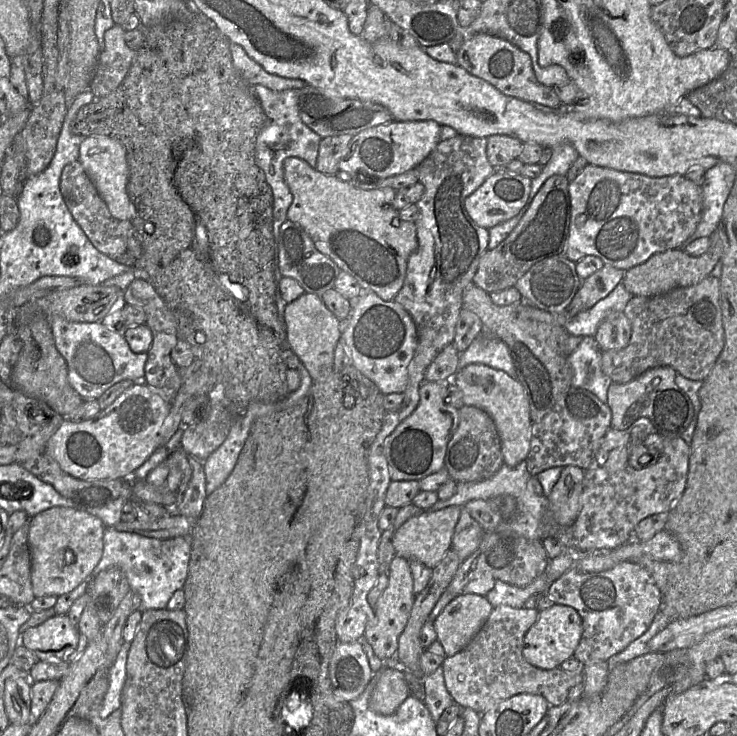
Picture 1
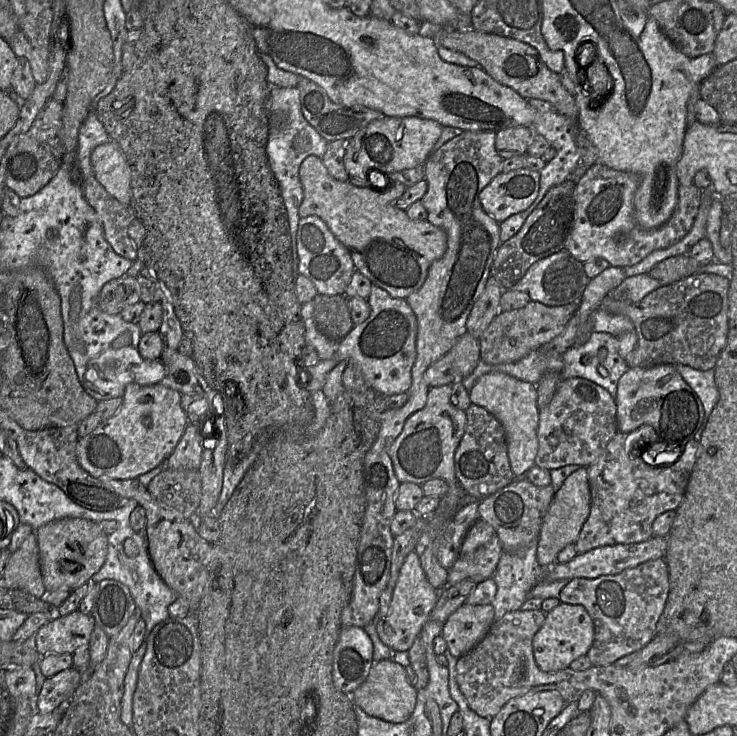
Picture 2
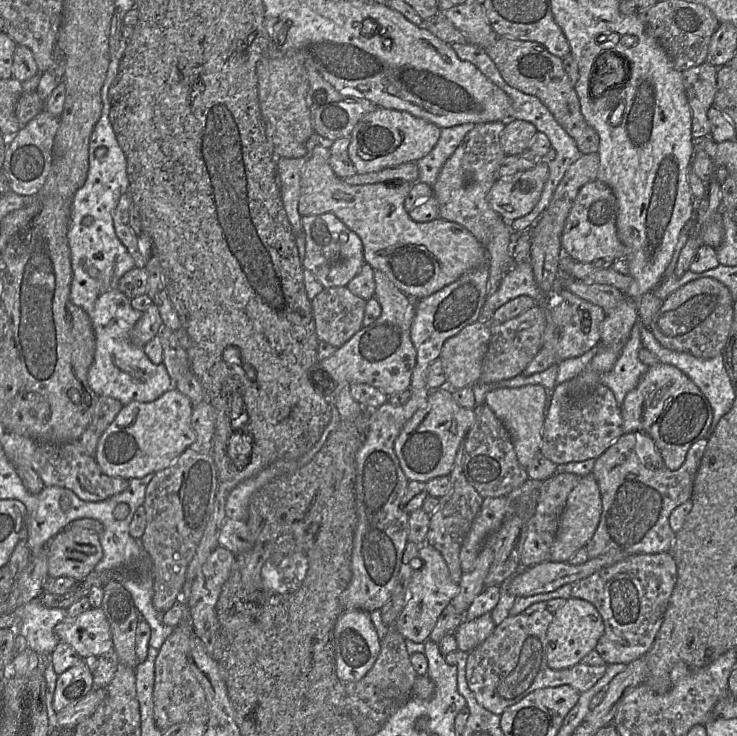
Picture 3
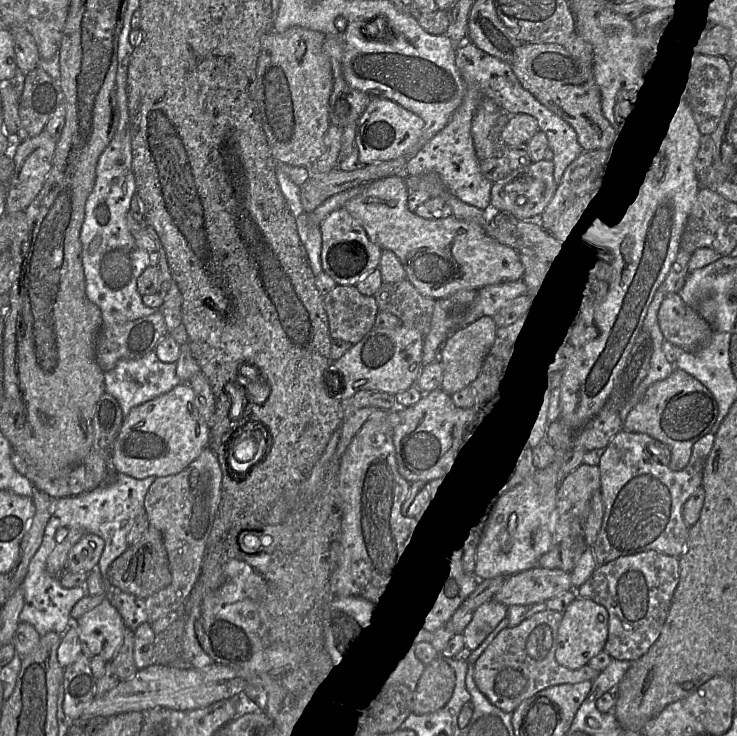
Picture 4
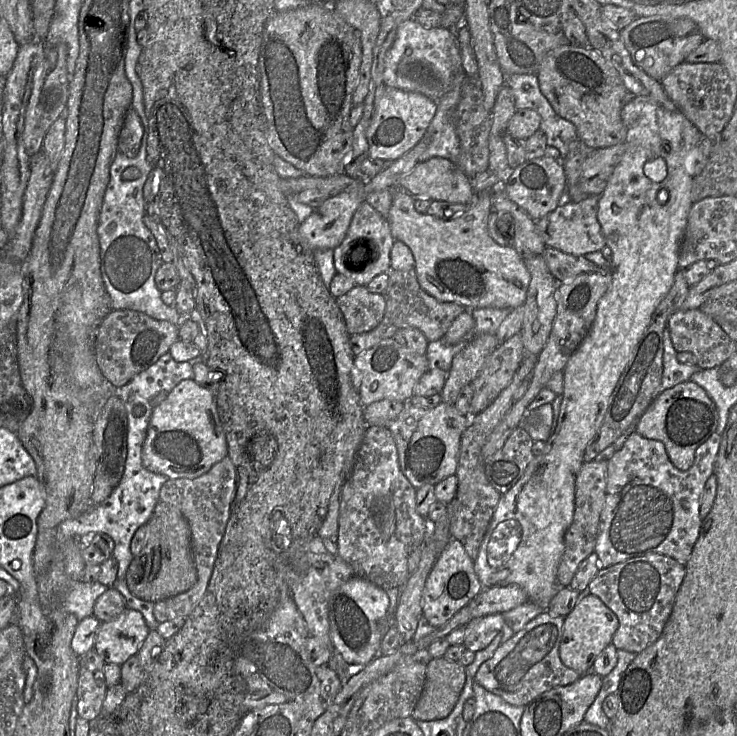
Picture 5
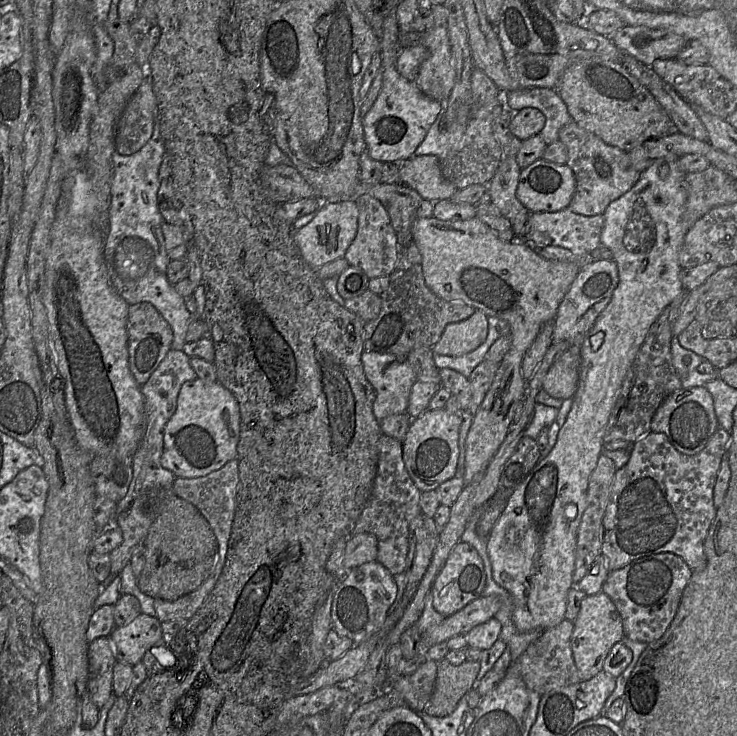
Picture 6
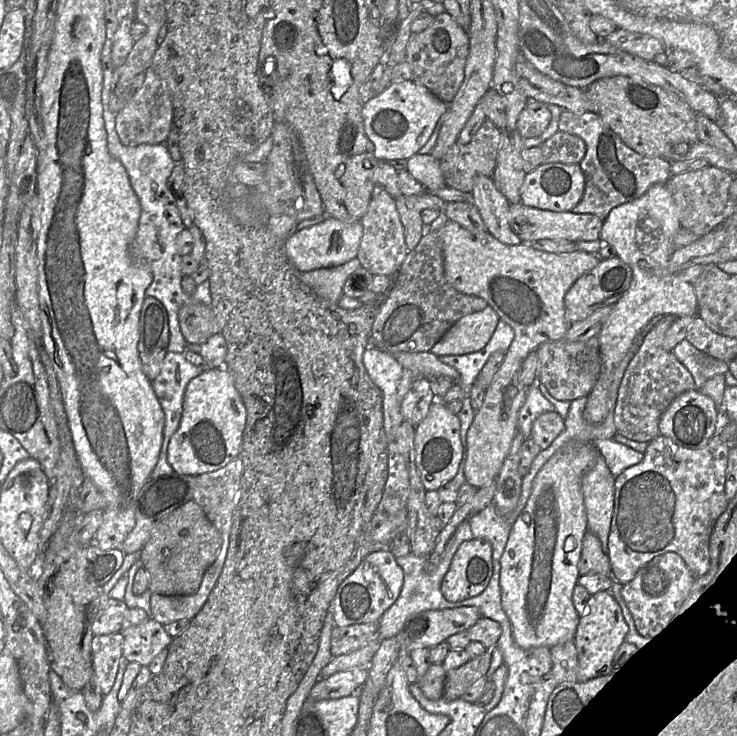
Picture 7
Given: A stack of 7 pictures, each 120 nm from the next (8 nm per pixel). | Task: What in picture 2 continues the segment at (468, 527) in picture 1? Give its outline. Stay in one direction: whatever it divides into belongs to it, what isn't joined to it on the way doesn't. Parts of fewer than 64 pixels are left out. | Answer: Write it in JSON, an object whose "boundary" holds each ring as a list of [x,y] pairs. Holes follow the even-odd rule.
{"boundary":[[[481,519],[476,520],[465,535],[458,558],[447,569],[447,586],[462,580],[479,584],[491,578],[503,552],[493,527]]]}

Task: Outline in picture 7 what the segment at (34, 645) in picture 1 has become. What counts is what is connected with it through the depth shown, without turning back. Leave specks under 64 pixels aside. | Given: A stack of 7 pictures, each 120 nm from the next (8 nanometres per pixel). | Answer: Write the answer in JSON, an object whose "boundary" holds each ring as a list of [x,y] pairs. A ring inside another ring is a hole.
{"boundary":[[[153,618],[138,625],[125,627],[121,632],[124,637],[122,657],[141,666],[148,666],[173,640],[164,626]]]}

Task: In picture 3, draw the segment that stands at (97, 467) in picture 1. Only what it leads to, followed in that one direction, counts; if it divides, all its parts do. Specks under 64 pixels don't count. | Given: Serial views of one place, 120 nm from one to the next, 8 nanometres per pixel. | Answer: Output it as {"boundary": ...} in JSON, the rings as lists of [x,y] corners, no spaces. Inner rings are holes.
{"boundary":[[[176,388],[152,402],[123,406],[99,437],[94,459],[104,474],[124,479],[142,478],[169,467],[196,439],[191,424],[193,408],[190,399]]]}

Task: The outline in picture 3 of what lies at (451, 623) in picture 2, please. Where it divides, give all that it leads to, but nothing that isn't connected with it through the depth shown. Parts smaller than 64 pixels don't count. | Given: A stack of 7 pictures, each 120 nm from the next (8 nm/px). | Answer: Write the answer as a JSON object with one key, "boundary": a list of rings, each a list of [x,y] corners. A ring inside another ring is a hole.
{"boundary":[[[490,613],[473,620],[463,620],[453,634],[458,650],[472,651],[493,632],[495,627]]]}

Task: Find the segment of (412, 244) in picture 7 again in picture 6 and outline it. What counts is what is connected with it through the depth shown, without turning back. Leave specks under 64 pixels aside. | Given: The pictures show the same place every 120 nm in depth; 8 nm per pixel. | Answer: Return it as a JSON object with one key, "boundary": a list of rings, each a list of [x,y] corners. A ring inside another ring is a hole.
{"boundary":[[[360,183],[355,196],[368,194],[378,199],[387,210],[397,235],[398,244],[408,247],[413,243],[412,225],[423,198],[414,189],[400,183]]]}

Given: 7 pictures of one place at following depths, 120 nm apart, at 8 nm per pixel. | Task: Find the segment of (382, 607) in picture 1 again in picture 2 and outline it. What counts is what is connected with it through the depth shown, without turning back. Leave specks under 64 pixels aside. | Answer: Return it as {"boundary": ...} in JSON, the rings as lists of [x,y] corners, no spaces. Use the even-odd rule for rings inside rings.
{"boundary":[[[416,552],[409,553],[401,566],[389,610],[385,616],[378,616],[376,619],[376,630],[381,641],[393,651],[408,651],[430,619],[440,591],[428,582]]]}

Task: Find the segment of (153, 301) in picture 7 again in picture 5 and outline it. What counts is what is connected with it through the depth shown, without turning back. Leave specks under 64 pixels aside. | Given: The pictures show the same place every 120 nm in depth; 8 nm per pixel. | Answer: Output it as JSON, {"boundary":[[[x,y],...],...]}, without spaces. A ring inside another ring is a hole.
{"boundary":[[[129,309],[111,310],[97,328],[94,350],[96,361],[103,376],[116,388],[126,385],[136,375],[155,364],[159,358],[169,353],[169,349],[178,338],[178,326],[154,319],[142,312]]]}

